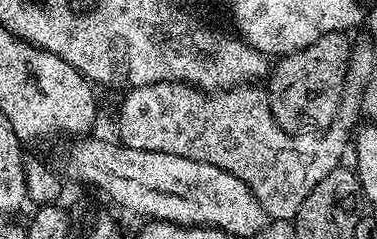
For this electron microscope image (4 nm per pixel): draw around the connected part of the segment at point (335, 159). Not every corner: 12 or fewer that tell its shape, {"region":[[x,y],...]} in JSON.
{"region":[[259,85],[131,87],[122,146],[205,161],[294,220],[348,154],[350,105],[282,131]]}

